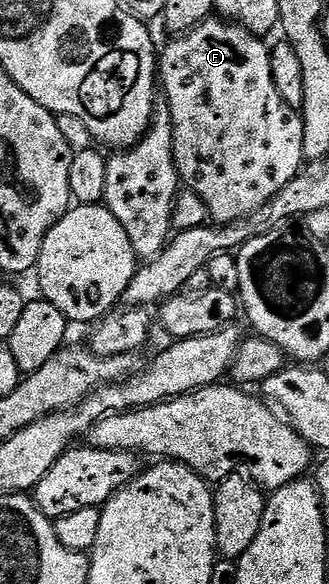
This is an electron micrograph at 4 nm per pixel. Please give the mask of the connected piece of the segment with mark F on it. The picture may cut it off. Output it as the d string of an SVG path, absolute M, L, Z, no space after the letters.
M213 16L208 21L203 22L200 26L195 26L193 30L188 31L171 39L173 42L168 47L161 49L158 54L158 82L162 87L162 98L168 101L166 112L172 118L172 135L174 136L174 158L176 160L176 171L180 173L181 183L187 189L192 190L198 196L202 196L202 204L206 204L208 217L216 224L229 224L231 222L241 222L244 218L257 214L265 204L272 200L272 197L290 180L294 180L297 174L301 173L305 165L304 156L304 120L297 111L292 110L278 96L278 88L274 88L274 76L270 60L272 51L269 43L263 37L251 34L245 26L229 24L219 17Z

